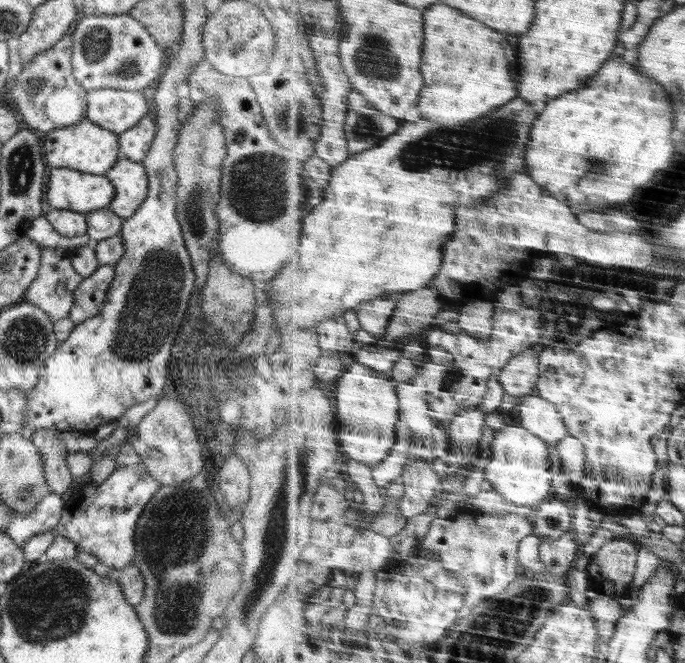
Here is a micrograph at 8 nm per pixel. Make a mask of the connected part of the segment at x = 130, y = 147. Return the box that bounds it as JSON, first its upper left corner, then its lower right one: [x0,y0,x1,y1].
[118,112,156,163]

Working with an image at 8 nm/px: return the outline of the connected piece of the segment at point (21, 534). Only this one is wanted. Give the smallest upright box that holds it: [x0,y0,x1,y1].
[6,493,65,549]

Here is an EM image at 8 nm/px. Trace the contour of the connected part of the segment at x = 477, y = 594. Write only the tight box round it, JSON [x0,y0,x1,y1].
[422,509,535,610]

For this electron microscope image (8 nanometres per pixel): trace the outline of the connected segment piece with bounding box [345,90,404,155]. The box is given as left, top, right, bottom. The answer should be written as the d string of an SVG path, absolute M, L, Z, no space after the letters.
M358 90L351 94L349 104L345 130L353 155L378 147L402 129L403 120L381 112Z

